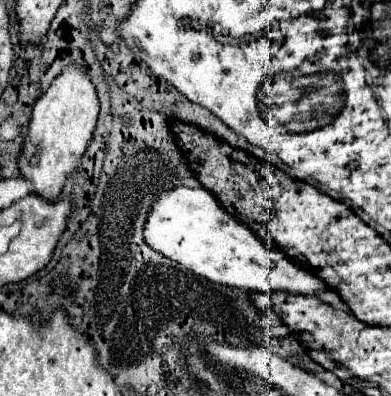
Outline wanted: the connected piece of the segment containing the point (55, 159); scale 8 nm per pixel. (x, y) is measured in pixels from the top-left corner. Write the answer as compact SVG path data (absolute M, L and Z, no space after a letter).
M70 63L52 81L48 91L40 95L32 109L28 137L22 147L20 171L26 179L34 183L34 193L42 195L48 201L56 199L62 193L66 175L76 169L78 159L84 155L88 147L98 111L100 111L98 91L88 77L88 69L78 63Z

